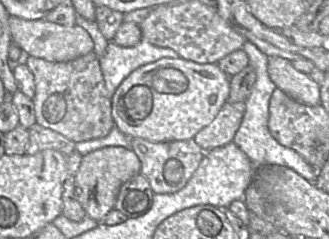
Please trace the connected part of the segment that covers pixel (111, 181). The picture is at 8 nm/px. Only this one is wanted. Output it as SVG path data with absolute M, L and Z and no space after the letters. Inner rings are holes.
M107 146L83 156L75 179L75 195L86 214L102 222L114 209L120 187L140 173L141 162L135 152L121 146Z

